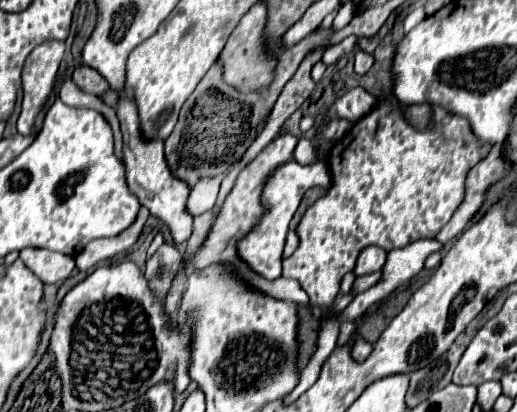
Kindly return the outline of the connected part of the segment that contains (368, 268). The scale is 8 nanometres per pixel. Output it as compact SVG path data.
M368 246L360 252L360 258L356 260L356 266L354 266L354 274L364 276L372 272L380 272L384 266L384 260L386 256L384 256L384 250L380 250L380 246Z

